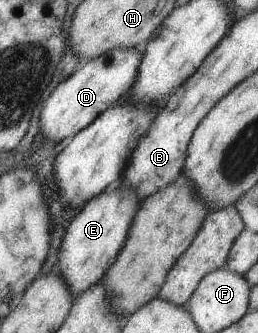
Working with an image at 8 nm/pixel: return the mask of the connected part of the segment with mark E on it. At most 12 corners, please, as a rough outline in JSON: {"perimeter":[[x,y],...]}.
{"perimeter":[[117,183],[67,225],[55,266],[73,297],[99,283],[140,201]]}

